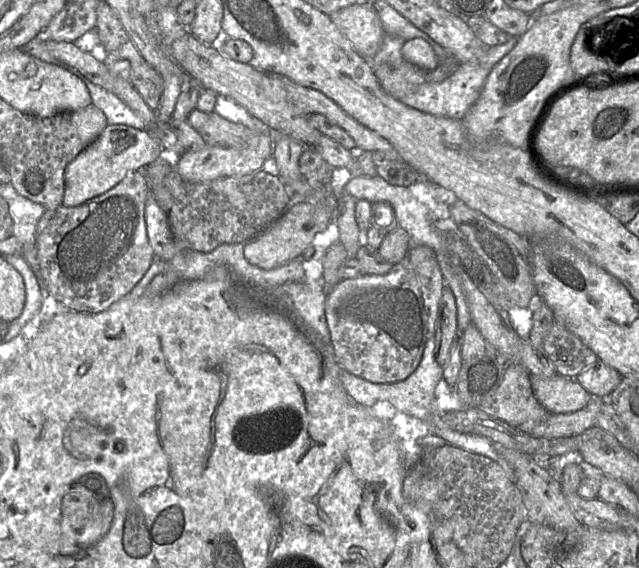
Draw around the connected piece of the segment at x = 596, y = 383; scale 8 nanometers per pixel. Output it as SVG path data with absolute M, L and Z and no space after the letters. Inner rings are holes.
M597 360L573 379L592 396L608 397L619 384L621 378L622 376L616 370Z

